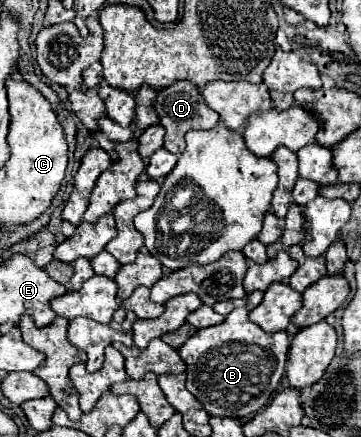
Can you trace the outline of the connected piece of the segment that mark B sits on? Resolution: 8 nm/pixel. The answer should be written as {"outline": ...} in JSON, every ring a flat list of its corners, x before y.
{"outline":[[234,309,224,323,200,329,180,349,186,363,186,389,212,417,252,419,272,399,286,365,290,339,284,331,264,333,248,319,246,309]]}

